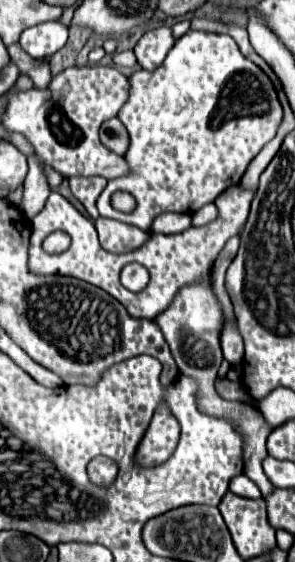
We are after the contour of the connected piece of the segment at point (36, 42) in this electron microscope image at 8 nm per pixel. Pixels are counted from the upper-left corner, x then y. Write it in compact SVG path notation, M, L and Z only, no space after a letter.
M58 20L44 22L22 32L22 48L32 58L46 58L58 52L68 38L68 28L62 26Z

